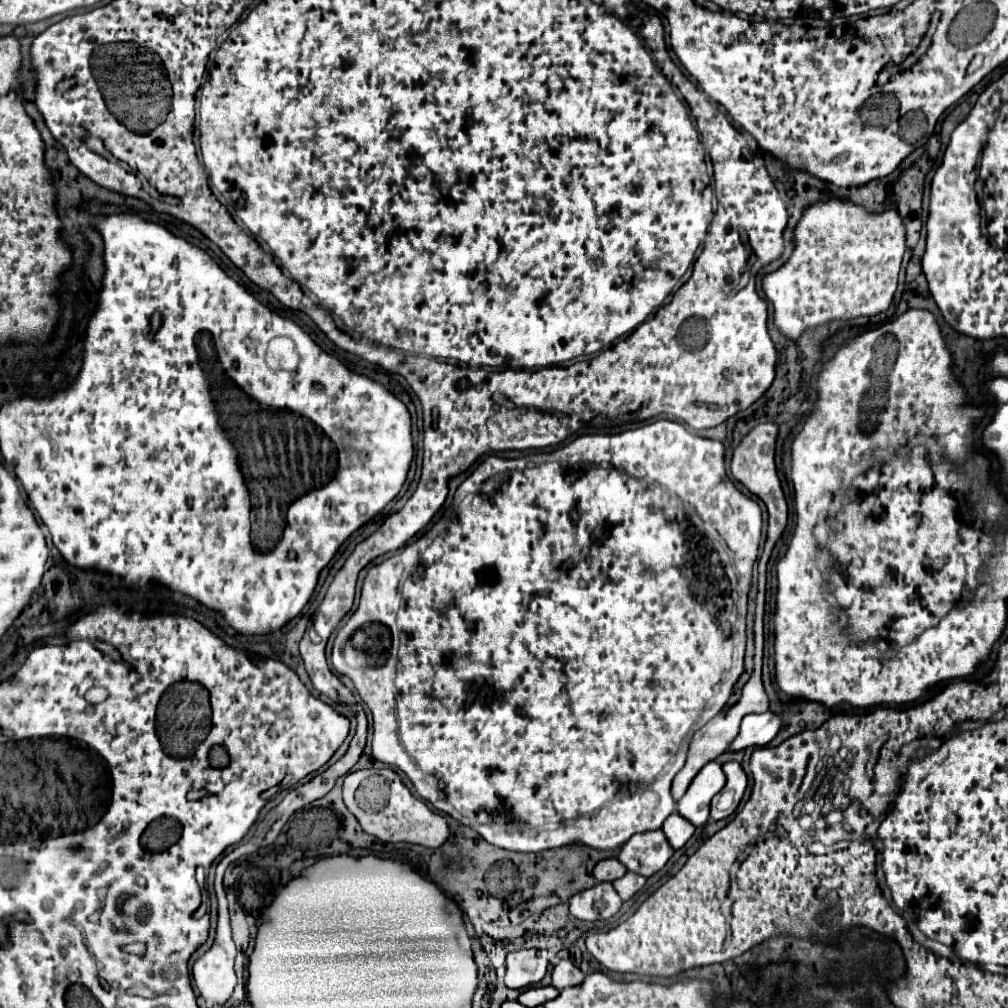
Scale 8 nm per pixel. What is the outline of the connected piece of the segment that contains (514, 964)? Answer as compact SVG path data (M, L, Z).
M517 950L507 954L507 974L505 974L505 984L509 988L521 990L529 988L545 976L549 966L547 952L545 950Z

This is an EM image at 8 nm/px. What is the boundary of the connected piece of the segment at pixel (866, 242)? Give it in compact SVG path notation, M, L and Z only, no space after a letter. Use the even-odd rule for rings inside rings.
M841 200L813 204L811 208L807 208L807 212L797 224L795 250L789 262L781 266L777 272L765 276L763 280L765 296L773 302L775 325L782 334L797 338L803 330L825 324L835 318L849 320L857 316L875 316L887 310L897 290L905 250L903 222L899 220L899 214L895 210L887 210L883 214L869 214L857 204Z

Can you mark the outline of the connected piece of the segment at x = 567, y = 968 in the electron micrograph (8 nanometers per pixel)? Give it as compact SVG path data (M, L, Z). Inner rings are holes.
M561 960L553 970L553 986L557 990L569 988L569 986L579 986L583 982L583 978L585 978L585 974L571 960Z

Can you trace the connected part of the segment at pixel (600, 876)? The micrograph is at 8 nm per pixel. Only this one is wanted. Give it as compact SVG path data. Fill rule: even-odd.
M607 858L607 860L601 860L595 870L593 870L593 876L597 882L615 882L617 878L621 878L623 874L627 872L627 868L617 860L617 858Z

